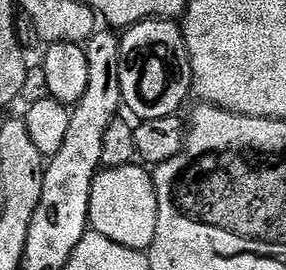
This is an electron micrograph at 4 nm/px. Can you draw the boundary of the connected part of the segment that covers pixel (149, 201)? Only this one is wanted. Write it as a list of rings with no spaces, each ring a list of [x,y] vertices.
[[[126,163],[123,167],[103,167],[96,175],[89,197],[89,227],[92,232],[107,237],[127,249],[146,252],[157,233],[157,193],[152,172],[146,166]]]

